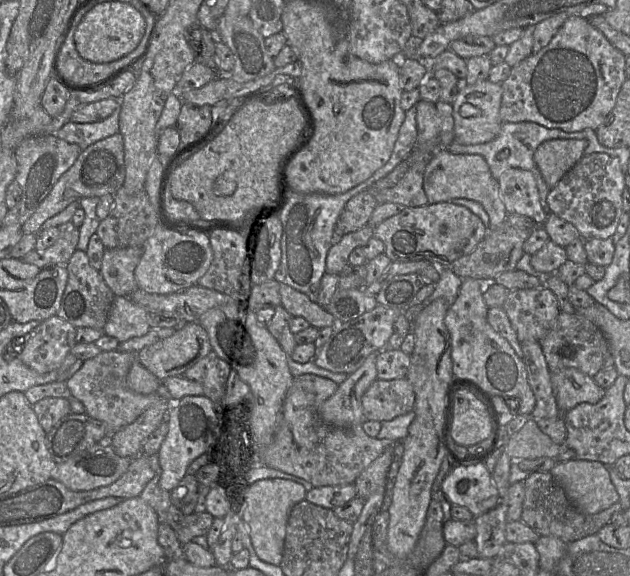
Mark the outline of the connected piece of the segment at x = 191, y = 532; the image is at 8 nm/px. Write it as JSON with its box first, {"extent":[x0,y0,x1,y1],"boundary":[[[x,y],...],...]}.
{"extent":[166,504,214,545],"boundary":[[[171,504],[166,513],[168,523],[182,545],[192,542],[195,537],[206,536],[213,525],[214,517],[206,512],[183,514]]]}

